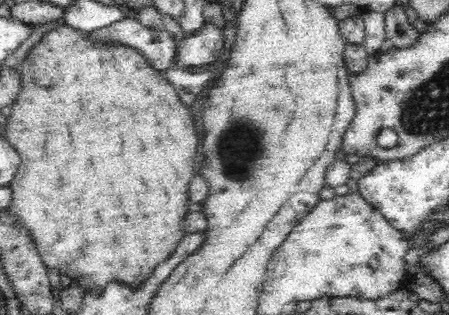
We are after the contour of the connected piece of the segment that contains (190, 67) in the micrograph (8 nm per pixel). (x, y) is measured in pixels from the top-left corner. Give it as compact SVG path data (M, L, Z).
M207 23L196 35L178 43L178 61L185 74L197 73L201 66L216 63L223 51L223 33L213 23Z

